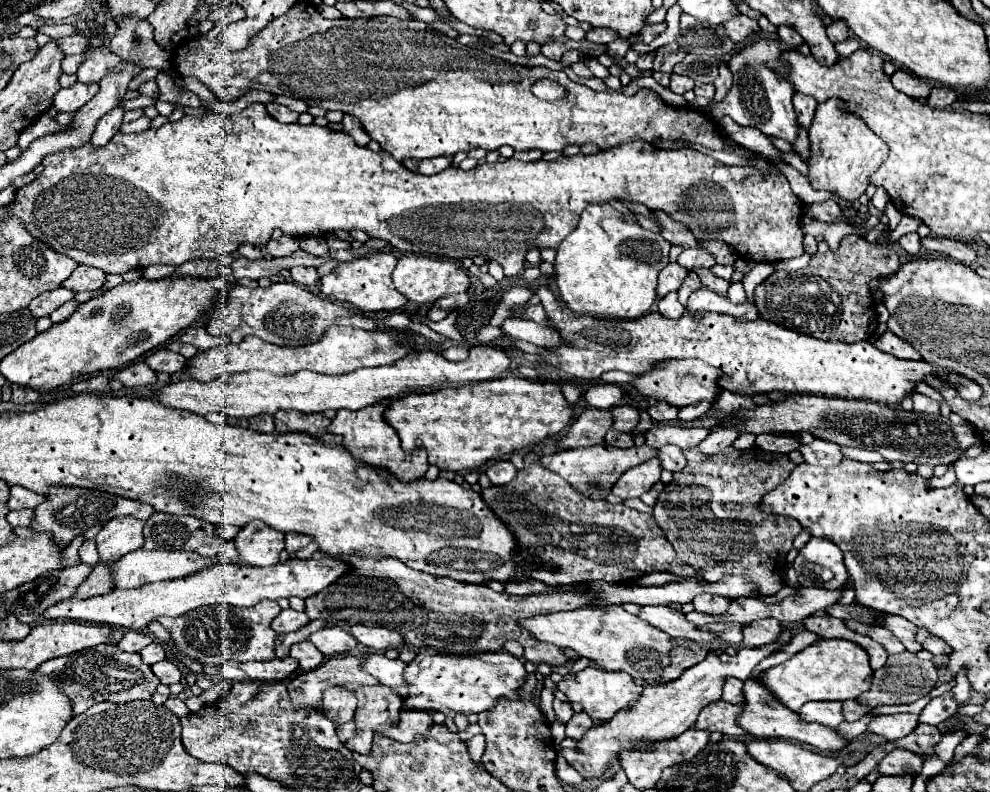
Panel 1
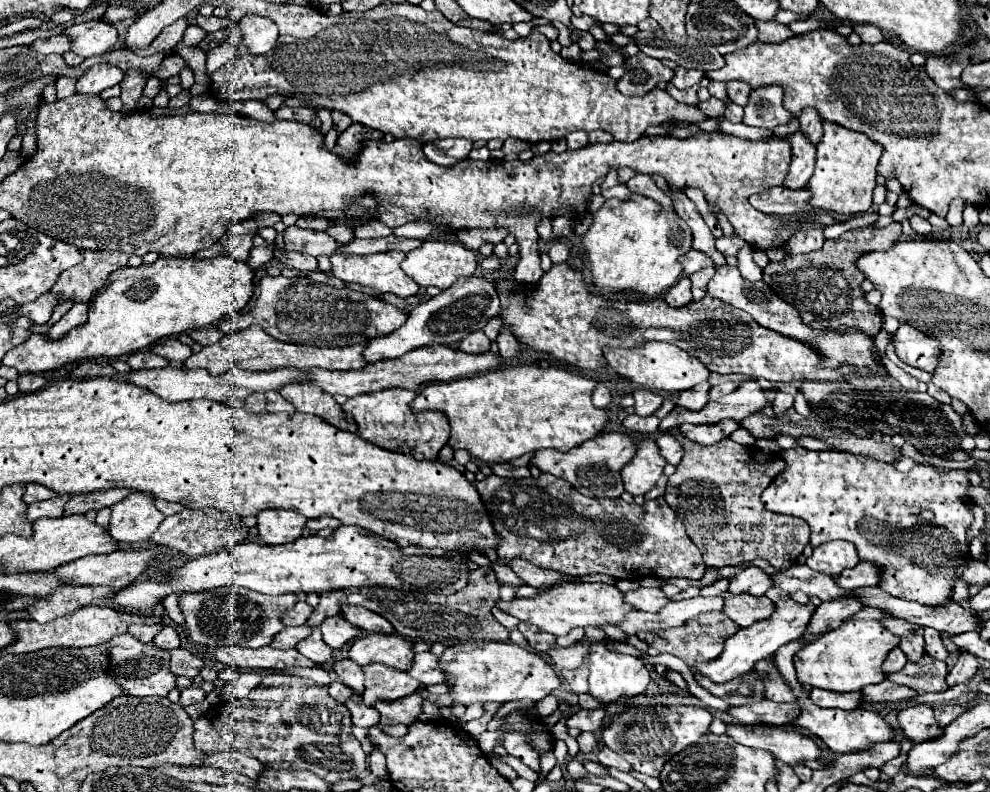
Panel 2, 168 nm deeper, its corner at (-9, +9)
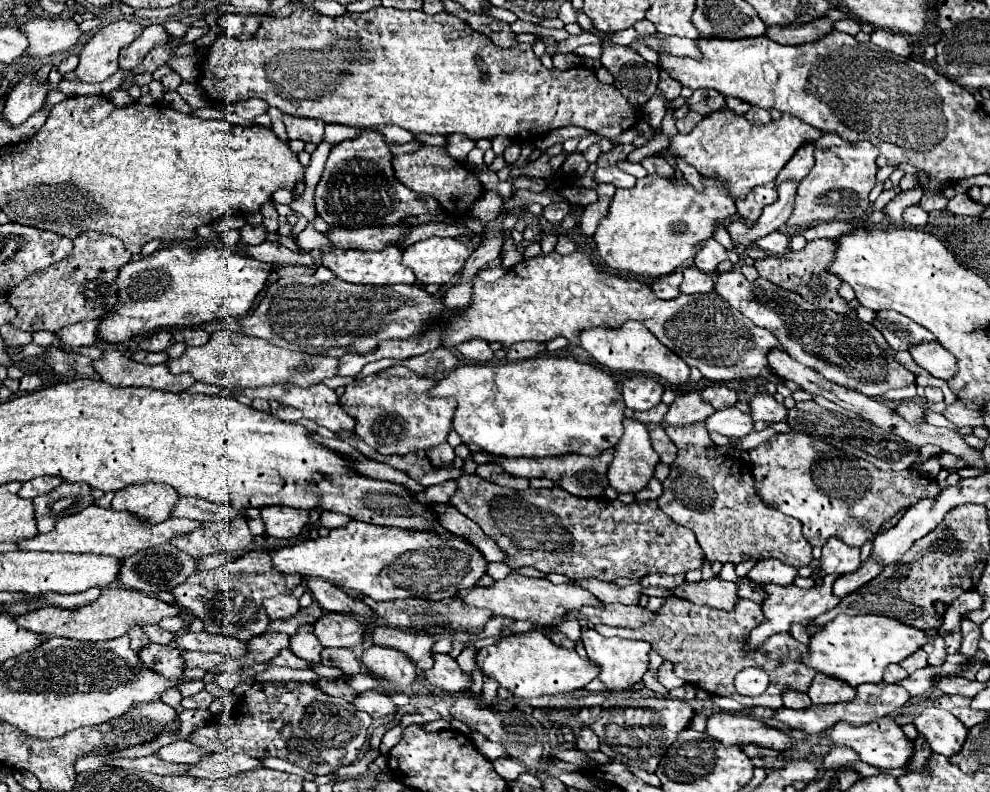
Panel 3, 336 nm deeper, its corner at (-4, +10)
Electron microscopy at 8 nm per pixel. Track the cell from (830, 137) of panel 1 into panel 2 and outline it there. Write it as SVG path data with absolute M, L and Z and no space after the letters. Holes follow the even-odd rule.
M823 123L823 137L817 143L817 163L809 179L809 191L813 193L811 205L833 213L863 213L871 207L871 193L877 179L877 163L883 155L883 145L871 141L863 133Z

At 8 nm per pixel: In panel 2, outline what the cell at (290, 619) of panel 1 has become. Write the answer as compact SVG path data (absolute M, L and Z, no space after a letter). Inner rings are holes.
M297 601L293 609L283 613L283 621L285 621L285 625L303 625L311 613L313 613L311 605L307 605L305 601Z

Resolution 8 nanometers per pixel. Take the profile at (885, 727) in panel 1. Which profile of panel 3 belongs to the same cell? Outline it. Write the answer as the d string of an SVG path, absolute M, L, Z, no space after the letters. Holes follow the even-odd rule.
M926 708L916 720L914 726L928 740L930 748L944 756L954 756L960 752L968 730L956 716L942 708Z

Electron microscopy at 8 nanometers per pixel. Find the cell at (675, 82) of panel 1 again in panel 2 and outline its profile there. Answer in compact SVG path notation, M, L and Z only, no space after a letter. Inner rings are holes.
M677 67L671 83L673 83L677 89L689 89L689 87L693 87L695 83L699 83L703 75L705 75L705 73L703 73L703 71L697 71L697 69L689 71L689 69L685 69L685 67Z

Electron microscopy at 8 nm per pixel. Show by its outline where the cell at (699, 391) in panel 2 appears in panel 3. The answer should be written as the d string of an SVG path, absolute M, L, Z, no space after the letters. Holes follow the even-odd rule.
M708 386L704 390L700 390L700 394L716 408L716 410L724 410L728 406L734 406L738 402L738 394L726 386Z

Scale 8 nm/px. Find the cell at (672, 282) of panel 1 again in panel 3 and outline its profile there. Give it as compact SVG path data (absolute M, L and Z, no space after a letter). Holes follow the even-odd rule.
M712 238L712 240L704 242L702 250L700 250L700 252L696 254L696 258L694 258L694 264L696 264L696 268L702 270L702 272L714 272L716 266L718 266L720 262L724 262L724 260L728 260L726 248Z

